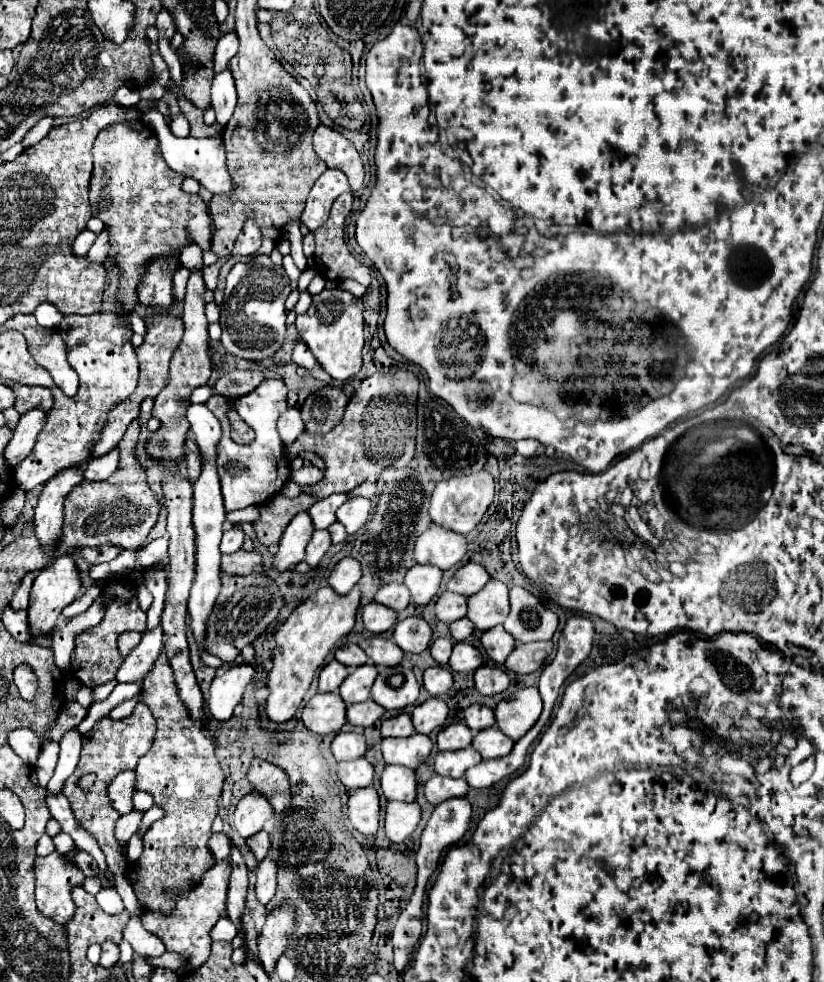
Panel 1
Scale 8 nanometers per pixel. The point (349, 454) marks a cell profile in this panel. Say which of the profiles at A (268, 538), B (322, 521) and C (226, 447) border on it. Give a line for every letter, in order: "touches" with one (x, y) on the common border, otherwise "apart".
A: touches (311, 494)
B: touches (331, 494)
C: touches (283, 456)

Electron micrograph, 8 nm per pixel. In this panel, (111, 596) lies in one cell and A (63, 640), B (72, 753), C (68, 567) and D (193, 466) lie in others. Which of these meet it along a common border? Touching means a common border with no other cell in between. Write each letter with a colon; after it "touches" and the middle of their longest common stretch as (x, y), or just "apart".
A: touches (87, 630)
B: apart
C: apart
D: apart

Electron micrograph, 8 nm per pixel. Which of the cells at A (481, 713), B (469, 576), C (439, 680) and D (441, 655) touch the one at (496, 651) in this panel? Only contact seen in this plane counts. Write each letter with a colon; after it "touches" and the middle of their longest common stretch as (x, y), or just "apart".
A: apart
B: apart
C: apart
D: apart

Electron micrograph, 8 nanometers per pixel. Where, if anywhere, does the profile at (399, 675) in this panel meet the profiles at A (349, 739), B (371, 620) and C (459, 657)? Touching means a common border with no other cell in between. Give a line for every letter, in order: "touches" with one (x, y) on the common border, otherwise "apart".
A: apart
B: apart
C: apart

